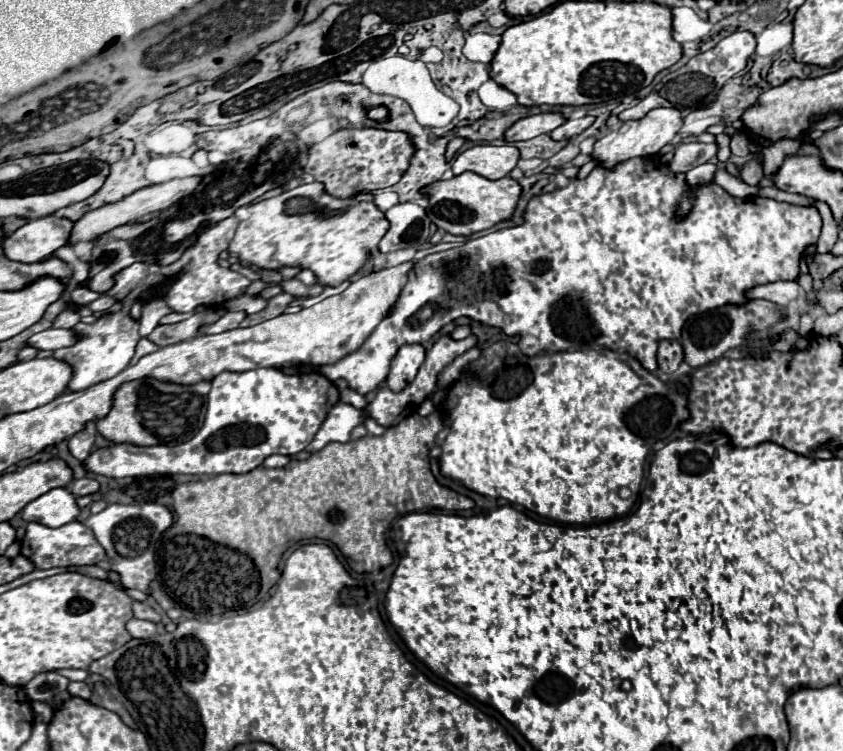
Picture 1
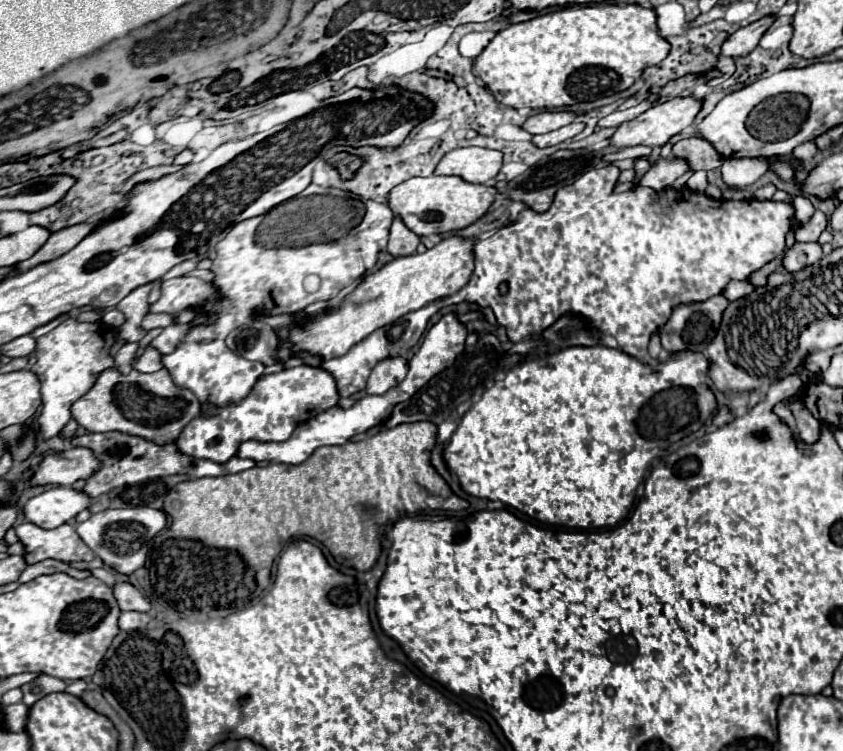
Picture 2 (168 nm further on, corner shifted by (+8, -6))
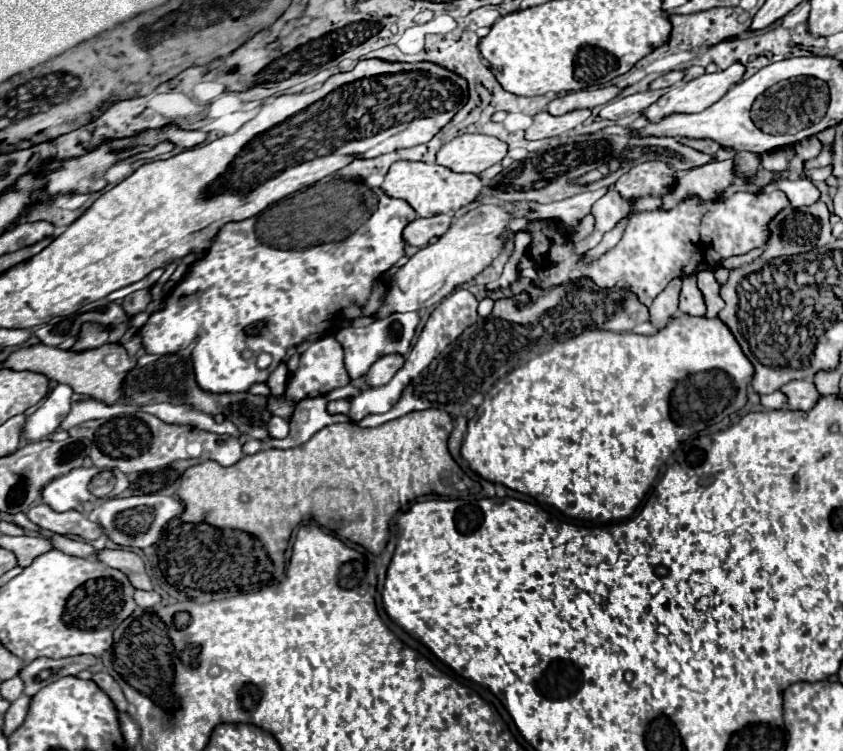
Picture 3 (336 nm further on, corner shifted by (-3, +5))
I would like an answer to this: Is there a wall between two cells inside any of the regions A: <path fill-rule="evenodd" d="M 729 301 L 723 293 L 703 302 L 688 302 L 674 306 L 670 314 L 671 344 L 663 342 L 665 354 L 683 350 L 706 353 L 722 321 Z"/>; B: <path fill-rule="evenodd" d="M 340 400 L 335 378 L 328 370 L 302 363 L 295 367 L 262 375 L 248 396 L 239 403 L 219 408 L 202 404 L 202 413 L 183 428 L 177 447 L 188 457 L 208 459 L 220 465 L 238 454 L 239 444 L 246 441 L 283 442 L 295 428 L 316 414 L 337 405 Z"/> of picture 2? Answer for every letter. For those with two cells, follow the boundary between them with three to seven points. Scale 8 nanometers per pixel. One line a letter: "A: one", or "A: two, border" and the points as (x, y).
A: one
B: one

